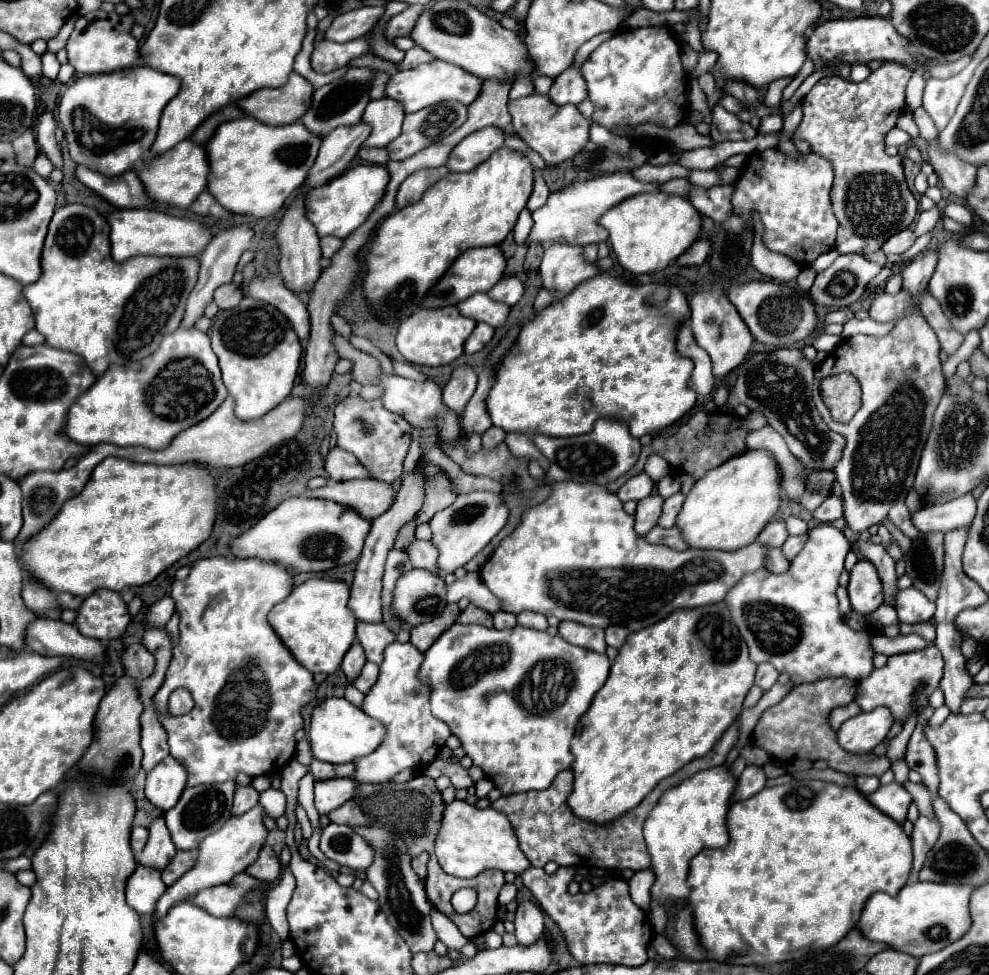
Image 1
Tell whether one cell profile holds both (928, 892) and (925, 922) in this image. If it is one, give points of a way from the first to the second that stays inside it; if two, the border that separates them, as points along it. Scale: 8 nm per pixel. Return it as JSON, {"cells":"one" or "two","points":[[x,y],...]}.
{"cells":"one","points":[[930,907]]}

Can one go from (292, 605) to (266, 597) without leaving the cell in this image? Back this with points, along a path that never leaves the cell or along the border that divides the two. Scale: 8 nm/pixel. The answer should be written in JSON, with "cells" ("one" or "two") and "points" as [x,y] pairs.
{"cells":"two","points":[[293,586],[292,592],[288,597],[281,603],[278,603],[267,616],[270,627],[274,629],[280,641],[284,644]]}

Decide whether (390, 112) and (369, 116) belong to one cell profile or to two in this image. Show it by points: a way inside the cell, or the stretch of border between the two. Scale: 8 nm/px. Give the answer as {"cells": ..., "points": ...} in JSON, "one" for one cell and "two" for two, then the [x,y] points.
{"cells":"one","points":[[383,117]]}

